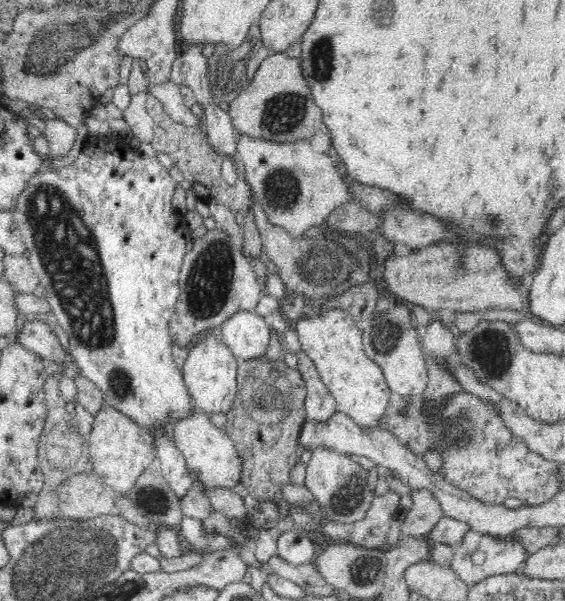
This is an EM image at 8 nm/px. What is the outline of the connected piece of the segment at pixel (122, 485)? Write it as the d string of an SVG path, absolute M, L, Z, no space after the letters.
M103 406L94 415L88 447L93 473L101 477L109 489L117 490L116 492L129 492L129 488L137 482L139 474L142 474L155 458L153 444L143 428L111 406Z

